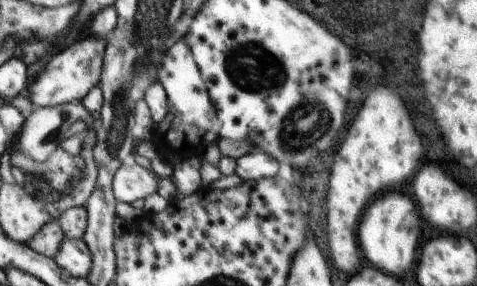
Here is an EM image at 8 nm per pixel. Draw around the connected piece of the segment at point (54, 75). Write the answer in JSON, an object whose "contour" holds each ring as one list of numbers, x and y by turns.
{"contour":[[100,36,80,38,65,50,56,54,33,82,30,82,25,95,34,103,34,107,57,106,70,102,80,103,99,85,102,80,103,57,106,55,107,39]]}

